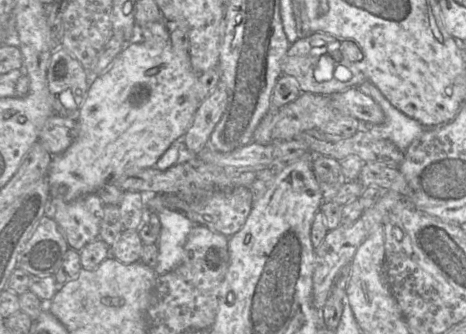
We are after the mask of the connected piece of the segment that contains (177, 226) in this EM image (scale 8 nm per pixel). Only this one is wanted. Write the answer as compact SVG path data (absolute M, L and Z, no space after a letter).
M165 208L158 212L161 230L158 241L157 275L177 268L184 258L187 236L195 225L184 213Z

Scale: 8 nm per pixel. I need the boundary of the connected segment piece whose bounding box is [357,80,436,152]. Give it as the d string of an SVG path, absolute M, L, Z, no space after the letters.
M366 80L357 88L377 102L385 115L385 121L380 125L360 122L360 130L369 130L374 137L390 140L402 152L406 152L413 141L419 138L426 130L432 130L436 127L424 126L400 110L395 110L396 107L369 80Z

